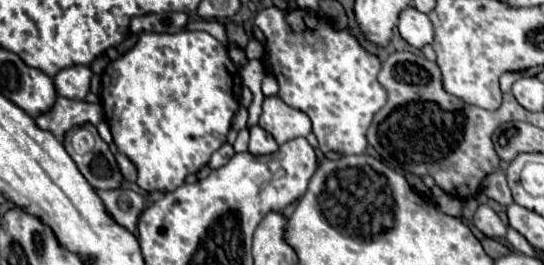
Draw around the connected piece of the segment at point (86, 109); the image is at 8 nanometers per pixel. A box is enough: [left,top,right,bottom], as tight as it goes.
[36,96,104,140]

